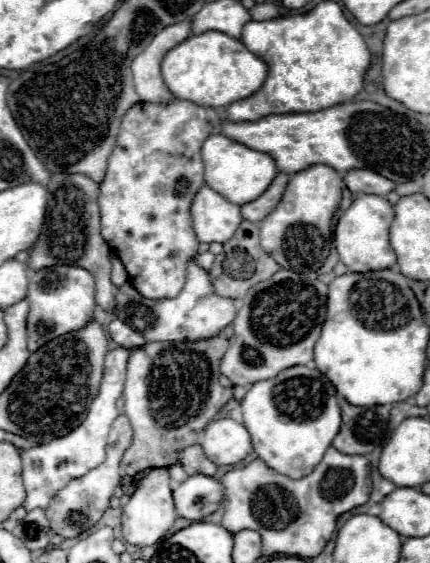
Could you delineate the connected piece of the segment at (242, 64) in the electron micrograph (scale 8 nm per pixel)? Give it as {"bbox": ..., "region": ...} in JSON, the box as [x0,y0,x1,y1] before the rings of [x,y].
{"bbox":[162,30,266,108],"region":[[[210,30],[206,34],[190,36],[174,46],[162,60],[162,76],[176,98],[206,108],[226,108],[260,90],[266,80],[266,62],[256,54],[250,54],[240,40]]]}

